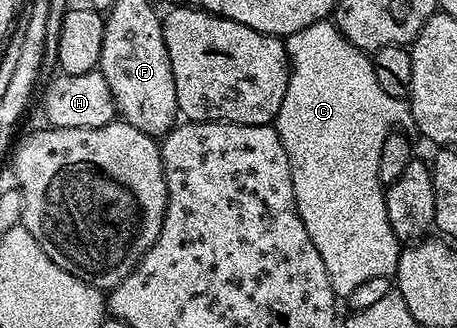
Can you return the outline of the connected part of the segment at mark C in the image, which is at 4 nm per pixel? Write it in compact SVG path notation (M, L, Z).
M320 19L307 25L307 29L299 29L299 33L284 36L284 41L285 51L289 54L289 80L287 81L287 93L283 97L283 105L279 105L275 126L283 141L283 149L287 149L295 205L303 221L303 229L307 229L307 237L311 237L315 249L319 249L319 257L323 257L323 265L327 265L327 277L331 281L334 295L348 297L355 289L359 289L359 285L363 285L363 281L371 281L371 277L393 277L397 274L397 262L401 256L402 244L393 235L391 221L387 221L385 187L379 177L379 153L383 153L385 138L394 130L393 118L396 117L397 110L403 107L403 103L402 100L387 97L387 93L383 93L375 77L372 58L366 52L359 50L351 41L347 41L347 37L343 37L336 23L329 19Z

